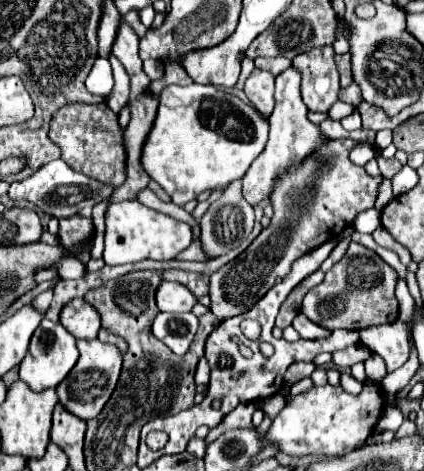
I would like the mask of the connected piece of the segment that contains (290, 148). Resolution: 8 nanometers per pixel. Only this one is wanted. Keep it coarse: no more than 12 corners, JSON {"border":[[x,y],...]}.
{"border":[[299,74],[275,78],[269,142],[243,176],[251,206],[329,136],[307,118]]}

